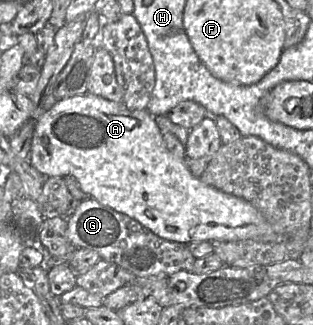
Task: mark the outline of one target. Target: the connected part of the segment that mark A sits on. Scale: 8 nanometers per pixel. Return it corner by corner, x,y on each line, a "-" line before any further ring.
88,92
60,100
35,121
30,163
45,177
74,177
86,197
137,220
169,241
191,244
202,241
279,240
279,235
252,204
205,184
191,173
185,160
168,151
155,117
147,109
128,110
123,102
113,102

